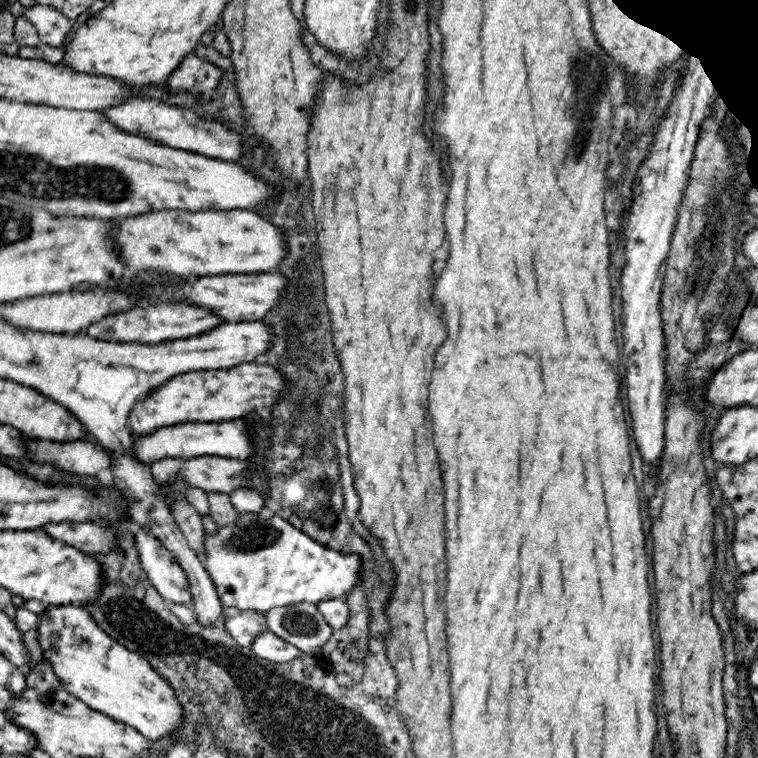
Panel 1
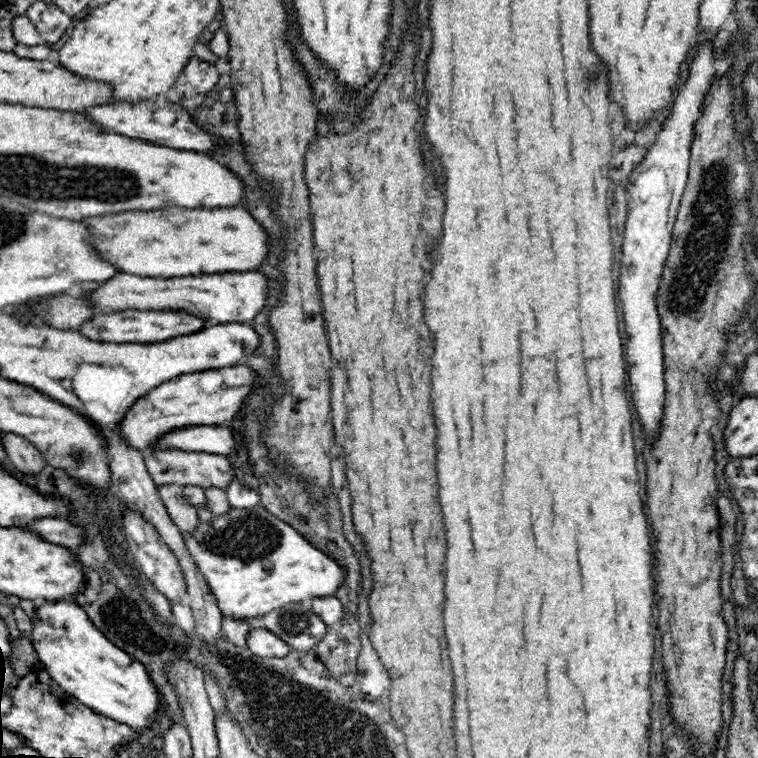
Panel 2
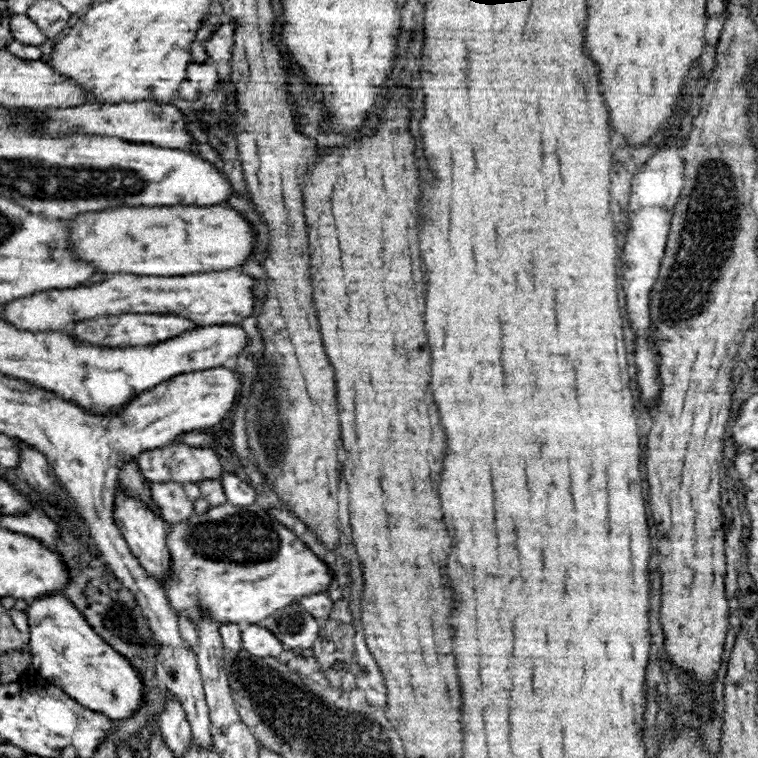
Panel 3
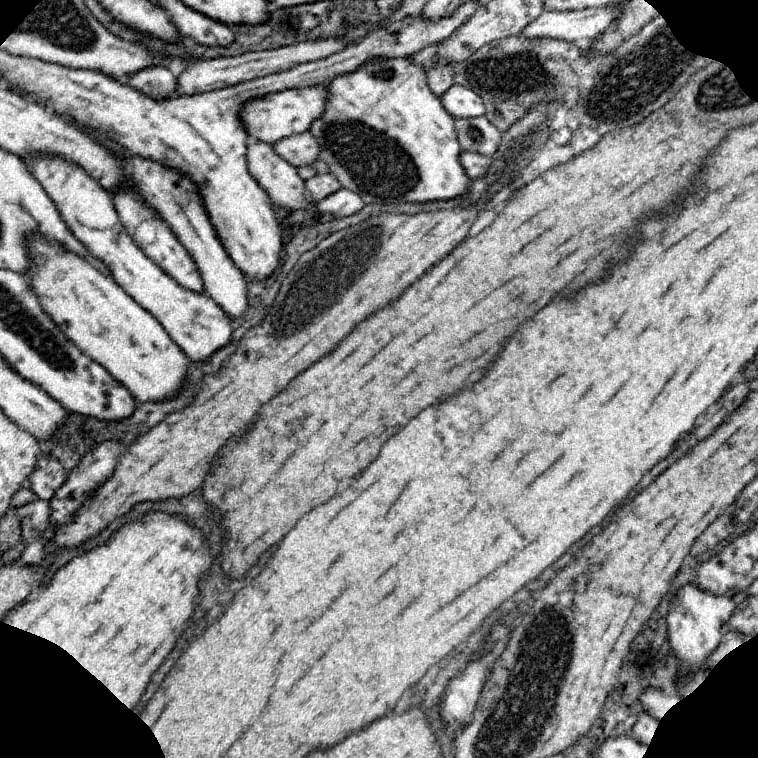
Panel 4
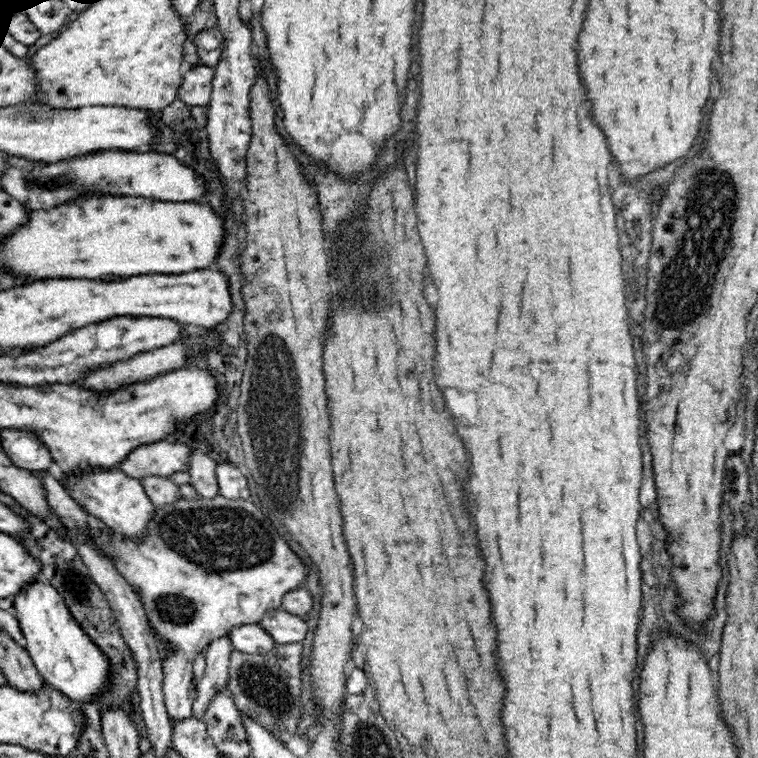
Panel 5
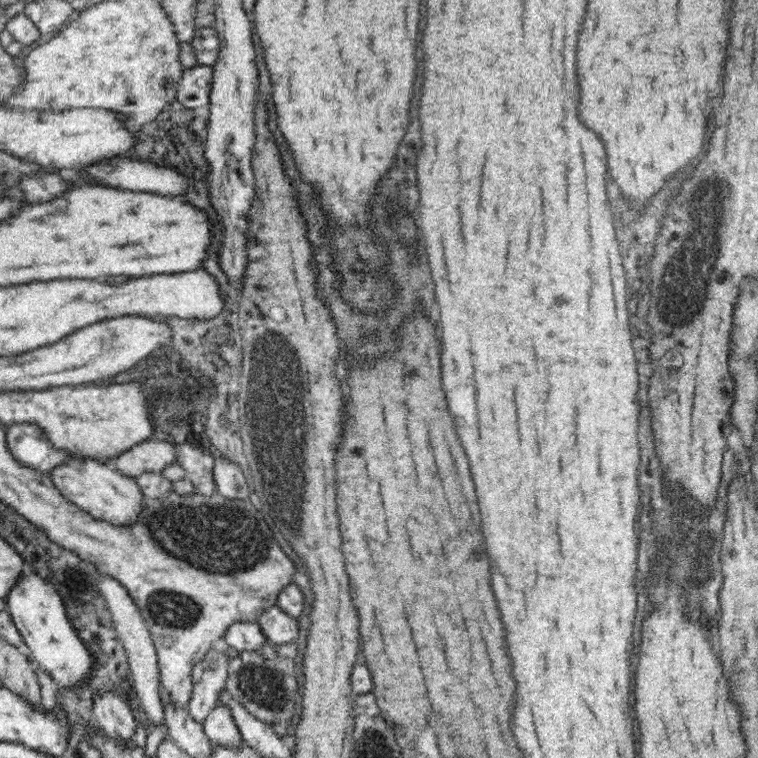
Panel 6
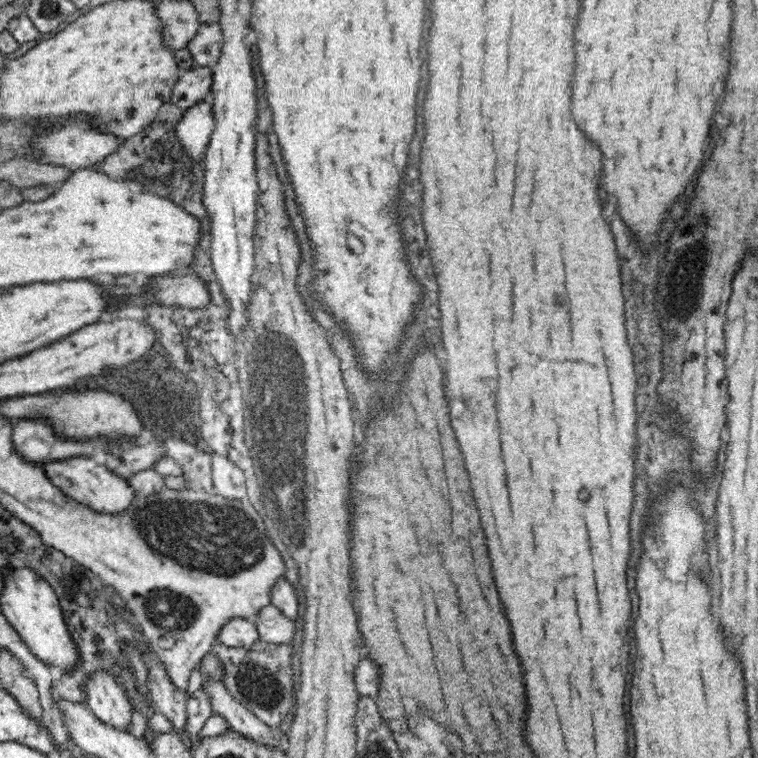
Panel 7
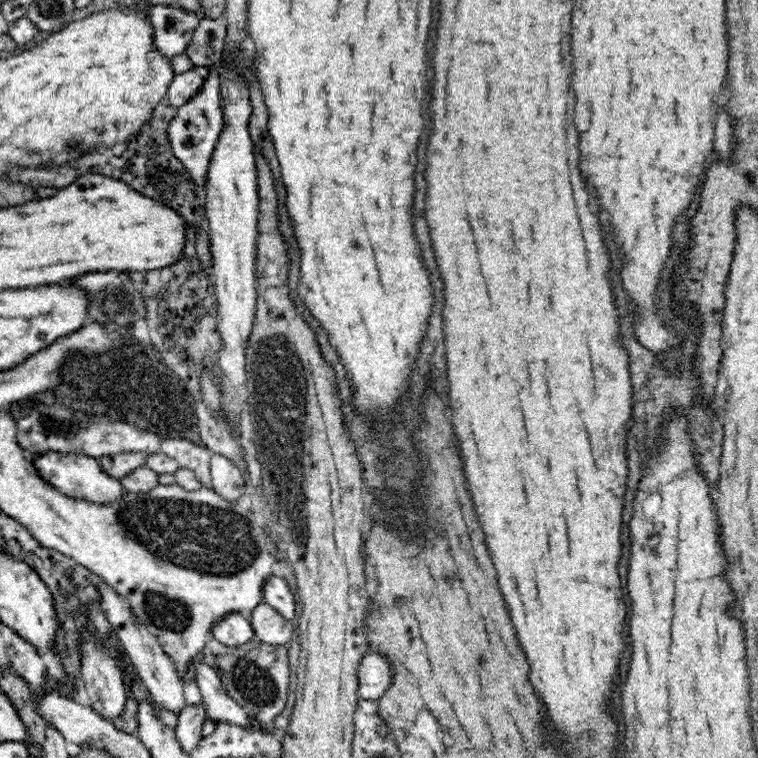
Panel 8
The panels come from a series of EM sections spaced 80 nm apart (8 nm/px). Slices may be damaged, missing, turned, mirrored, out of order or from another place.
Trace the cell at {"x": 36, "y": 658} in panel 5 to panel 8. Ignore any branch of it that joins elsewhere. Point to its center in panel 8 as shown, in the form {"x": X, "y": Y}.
{"x": 18, "y": 597}

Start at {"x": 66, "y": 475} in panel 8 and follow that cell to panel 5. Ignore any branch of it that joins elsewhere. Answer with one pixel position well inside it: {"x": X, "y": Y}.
{"x": 120, "y": 500}

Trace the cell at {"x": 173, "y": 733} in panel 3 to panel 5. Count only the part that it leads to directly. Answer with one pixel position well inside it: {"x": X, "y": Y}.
{"x": 210, "y": 565}

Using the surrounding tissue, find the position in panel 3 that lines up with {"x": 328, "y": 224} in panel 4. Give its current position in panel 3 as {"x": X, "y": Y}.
{"x": 238, "y": 461}

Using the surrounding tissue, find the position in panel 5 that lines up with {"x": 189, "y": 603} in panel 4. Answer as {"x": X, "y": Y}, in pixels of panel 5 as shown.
{"x": 389, "y": 86}

